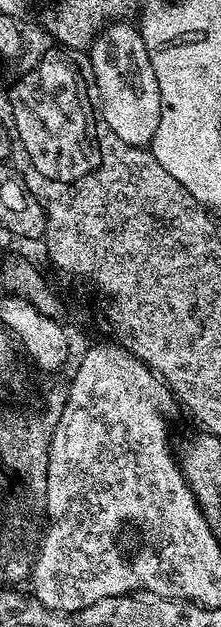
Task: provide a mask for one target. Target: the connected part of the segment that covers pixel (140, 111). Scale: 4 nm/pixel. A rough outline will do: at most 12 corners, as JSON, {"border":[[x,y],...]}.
{"border":[[132,21],[89,47],[103,120],[132,146],[159,128],[155,62]]}

